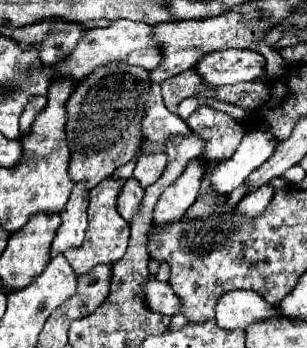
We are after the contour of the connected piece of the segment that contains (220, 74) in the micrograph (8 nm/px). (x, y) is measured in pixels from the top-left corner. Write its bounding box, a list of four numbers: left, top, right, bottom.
[194,50,266,86]

